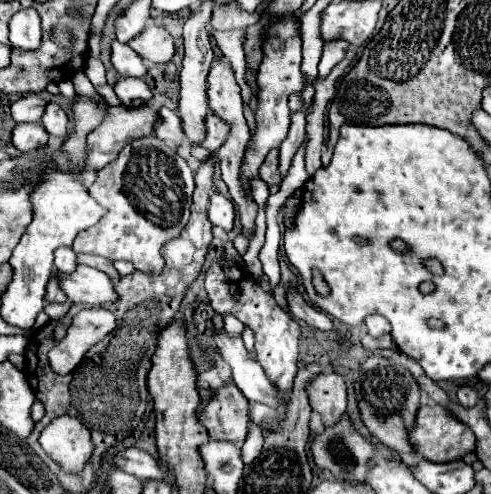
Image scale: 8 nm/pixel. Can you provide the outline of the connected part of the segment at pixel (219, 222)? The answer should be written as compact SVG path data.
M218 192L212 194L210 206L208 206L208 218L214 226L224 228L226 232L232 230L232 224L234 224L234 204L232 204L232 200L224 198Z

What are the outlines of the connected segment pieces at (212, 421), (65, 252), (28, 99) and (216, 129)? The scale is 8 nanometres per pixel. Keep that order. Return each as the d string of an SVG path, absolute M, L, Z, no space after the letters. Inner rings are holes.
M224 382L220 388L210 390L210 398L204 402L198 420L200 420L200 424L204 424L204 428L208 430L208 436L212 440L244 442L246 432L248 432L248 400L236 388L234 382Z
M58 248L54 252L54 266L60 272L72 272L72 270L76 270L76 252L72 248Z
M28 94L10 104L10 114L14 122L40 122L46 100L38 94Z
M208 114L206 128L208 128L208 136L204 136L204 148L210 152L216 152L222 146L222 142L226 140L228 126L220 118L216 118L214 114Z

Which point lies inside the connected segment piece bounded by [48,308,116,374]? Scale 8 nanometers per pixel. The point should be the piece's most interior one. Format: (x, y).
(89, 326)

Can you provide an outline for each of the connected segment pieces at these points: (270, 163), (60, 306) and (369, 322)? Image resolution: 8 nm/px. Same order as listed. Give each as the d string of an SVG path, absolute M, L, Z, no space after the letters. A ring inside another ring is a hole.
M274 148L272 152L268 152L262 168L260 168L260 178L272 186L272 184L282 184L282 174L278 170L278 150Z
M45 301L43 310L51 320L59 320L67 314L71 306L70 301L65 303L49 303Z
M374 314L374 316L368 316L364 322L368 326L368 334L372 334L372 336L380 336L380 334L390 332L390 324L388 324L388 320L384 316Z

